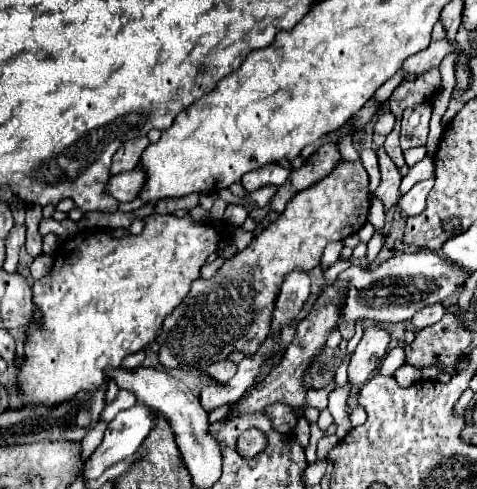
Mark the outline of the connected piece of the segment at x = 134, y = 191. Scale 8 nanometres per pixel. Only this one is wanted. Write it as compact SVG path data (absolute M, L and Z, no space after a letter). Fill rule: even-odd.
M140 164L132 170L132 172L122 172L116 174L108 180L108 194L112 198L116 198L118 202L132 202L134 198L138 198L140 188L144 188L144 168L140 168Z

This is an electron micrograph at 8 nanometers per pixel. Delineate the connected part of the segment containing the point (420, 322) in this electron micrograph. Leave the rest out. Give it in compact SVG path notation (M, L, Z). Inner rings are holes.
M432 304L428 308L422 308L414 314L412 318L412 324L416 330L424 328L424 326L430 326L430 324L436 324L440 318L444 316L444 306L442 304Z

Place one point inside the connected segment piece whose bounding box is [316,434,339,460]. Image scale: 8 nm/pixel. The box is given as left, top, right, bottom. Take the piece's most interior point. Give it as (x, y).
(326, 443)

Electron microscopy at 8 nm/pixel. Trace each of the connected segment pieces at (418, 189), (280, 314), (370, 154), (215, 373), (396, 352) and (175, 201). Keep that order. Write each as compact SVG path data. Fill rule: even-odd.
M434 178L418 182L408 194L404 194L404 196L398 200L398 208L400 208L406 216L418 216L418 214L424 212L424 208L426 208L426 196L428 196L428 192L430 192L432 186L434 186Z
M296 270L290 272L282 284L282 290L274 306L272 332L278 332L284 324L290 324L294 318L298 318L308 296L310 296L310 276L306 272Z
M364 148L360 152L360 158L362 158L362 164L370 176L370 192L374 192L378 188L378 182L380 182L380 170L378 170L378 156L374 150L370 148Z
M222 360L222 362L216 362L216 364L208 366L204 370L204 374L206 376L212 376L212 380L224 384L224 382L228 382L236 374L236 364L230 362L230 360Z
M398 346L394 350L390 350L390 354L382 360L382 366L380 366L380 374L382 376L392 376L398 366L402 366L406 360L404 360L404 350Z
M188 194L188 196L182 196L182 198L168 198L168 200L158 200L158 206L156 206L156 212L158 214L170 214L170 212L176 212L176 210L188 210L188 208L194 208L198 206L198 194Z

